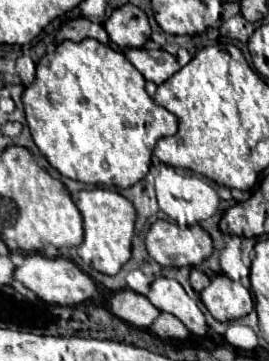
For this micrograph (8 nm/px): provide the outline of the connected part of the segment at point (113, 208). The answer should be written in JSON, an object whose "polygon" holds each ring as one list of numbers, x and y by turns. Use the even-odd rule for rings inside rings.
{"polygon":[[84,189,72,195,74,205,84,217,84,241,78,247,78,255,84,263,104,275,116,275,122,265,130,259,130,245,136,223,134,205,112,189]]}

